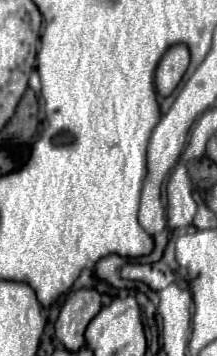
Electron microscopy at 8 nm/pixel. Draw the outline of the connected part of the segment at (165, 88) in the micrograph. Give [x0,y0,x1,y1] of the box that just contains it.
[155,44,189,98]

